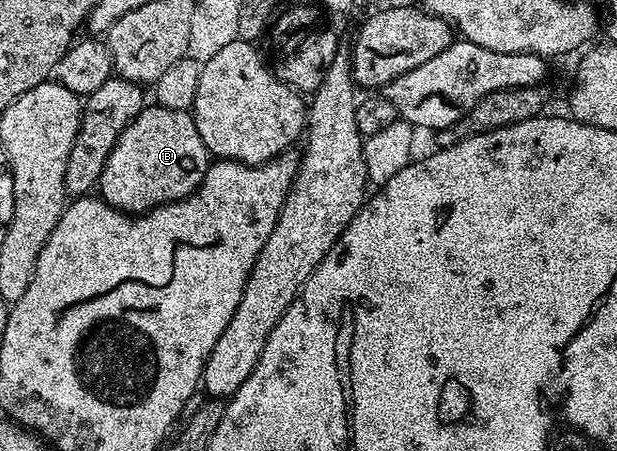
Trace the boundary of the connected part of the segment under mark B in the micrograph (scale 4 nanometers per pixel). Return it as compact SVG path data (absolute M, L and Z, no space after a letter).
M144 106L143 112L128 123L115 143L113 153L99 178L98 194L118 211L142 215L164 203L175 203L199 188L209 166L209 152L197 133L191 111Z

